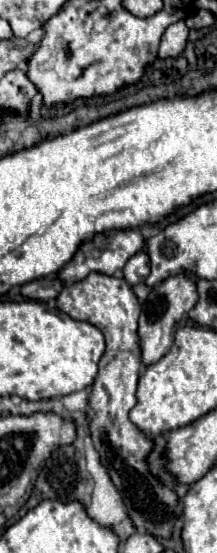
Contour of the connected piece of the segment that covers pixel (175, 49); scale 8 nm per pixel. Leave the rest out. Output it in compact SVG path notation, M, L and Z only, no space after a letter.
M178 20L176 24L170 24L164 30L164 36L160 40L160 50L158 56L160 58L174 58L178 56L188 40L188 26L184 24L184 20Z

